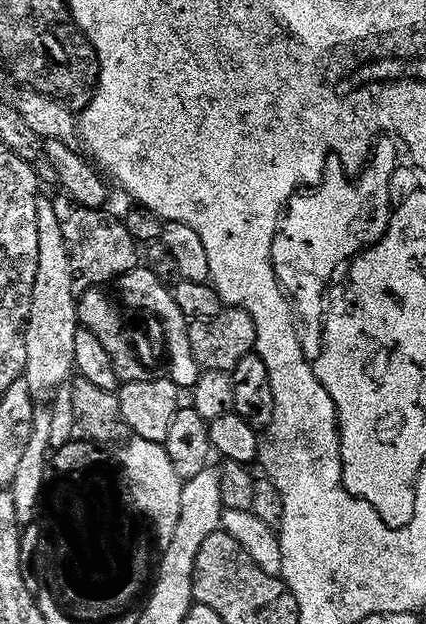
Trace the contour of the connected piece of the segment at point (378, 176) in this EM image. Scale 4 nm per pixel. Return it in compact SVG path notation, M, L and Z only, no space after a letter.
M385 137L376 144L367 166L360 172L358 183L352 183L345 167L336 158L330 158L319 182L308 193L298 193L289 200L283 218L273 239L273 268L282 288L287 292L294 308L306 319L313 323L322 318L323 296L326 294L325 282L333 275L333 270L342 263L361 254L381 240L389 228L391 218L391 203L389 207L389 186L393 183L393 170L397 167L398 144L392 138Z

